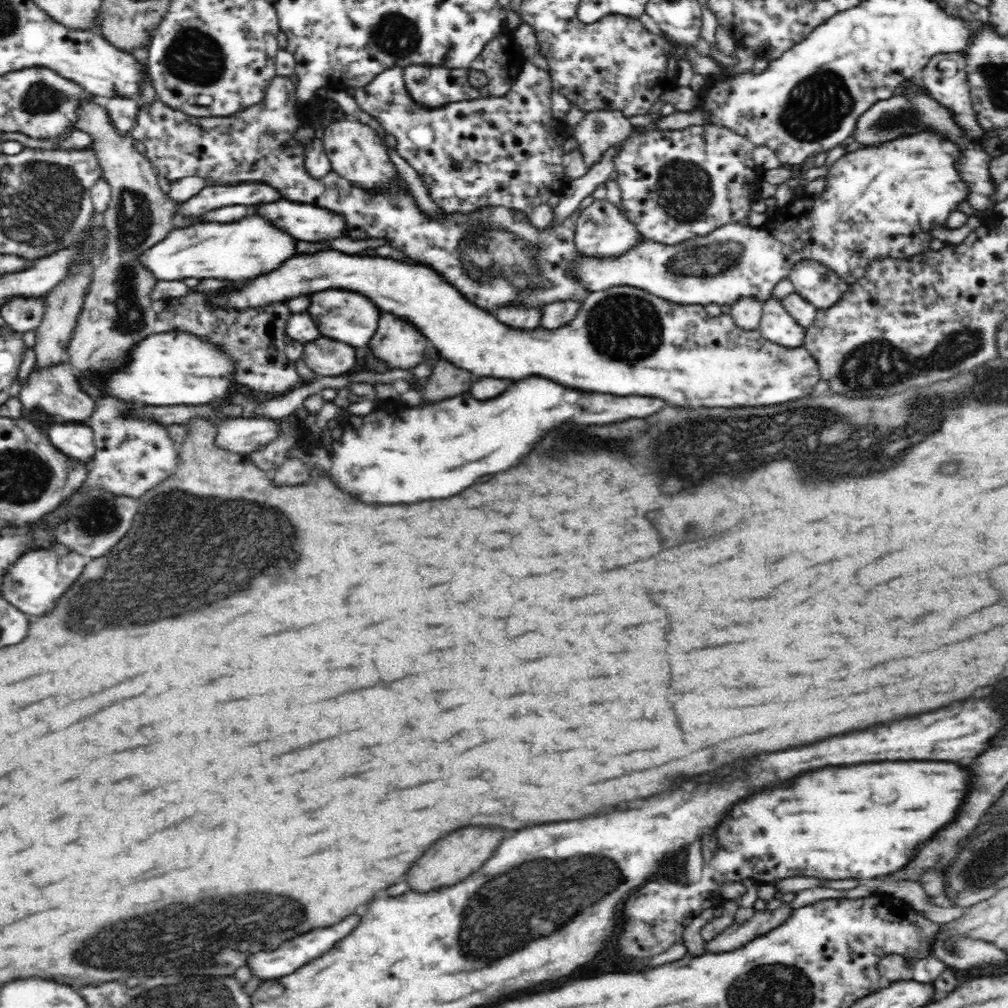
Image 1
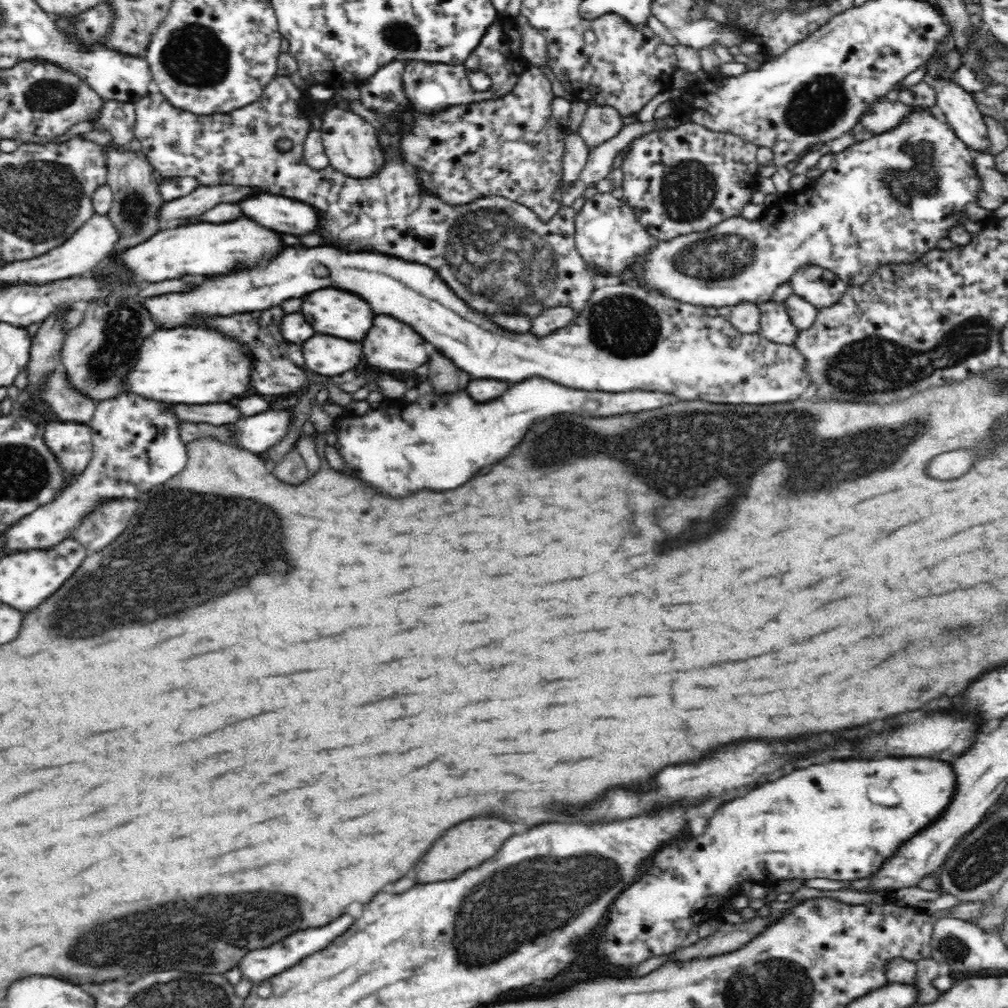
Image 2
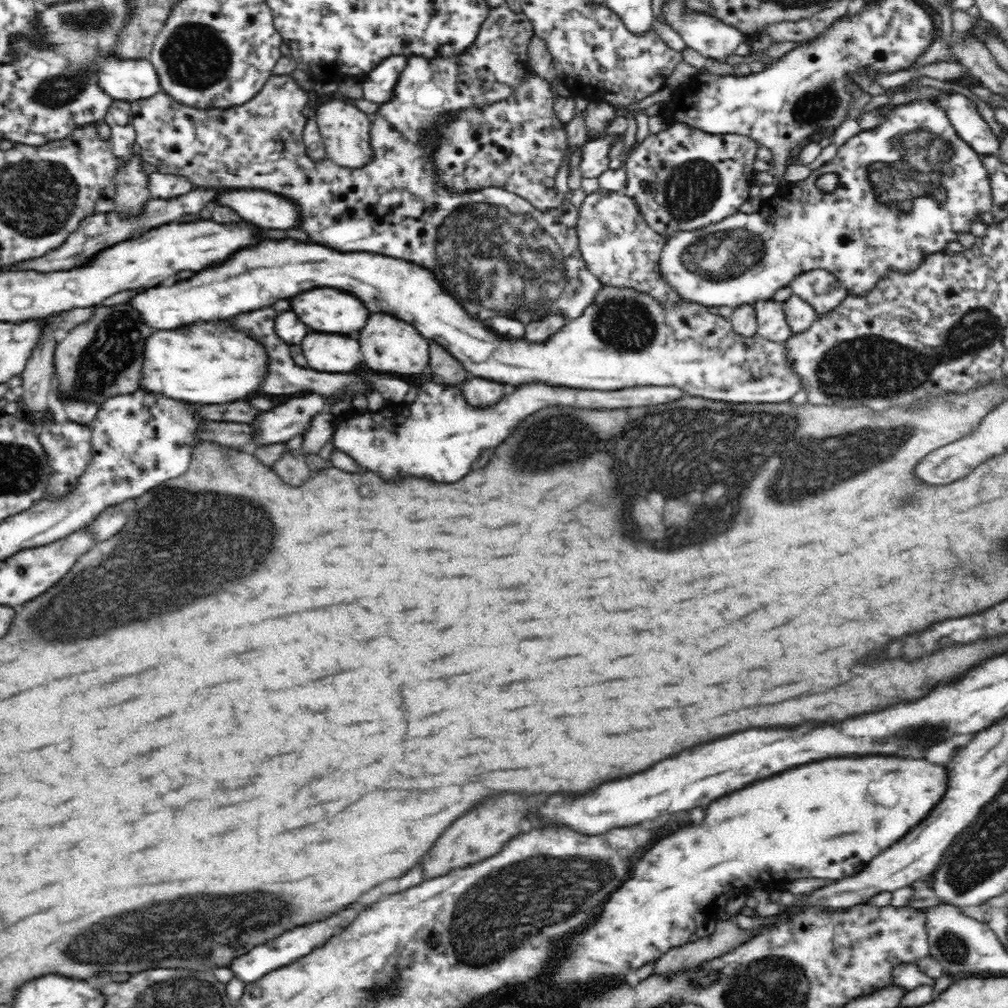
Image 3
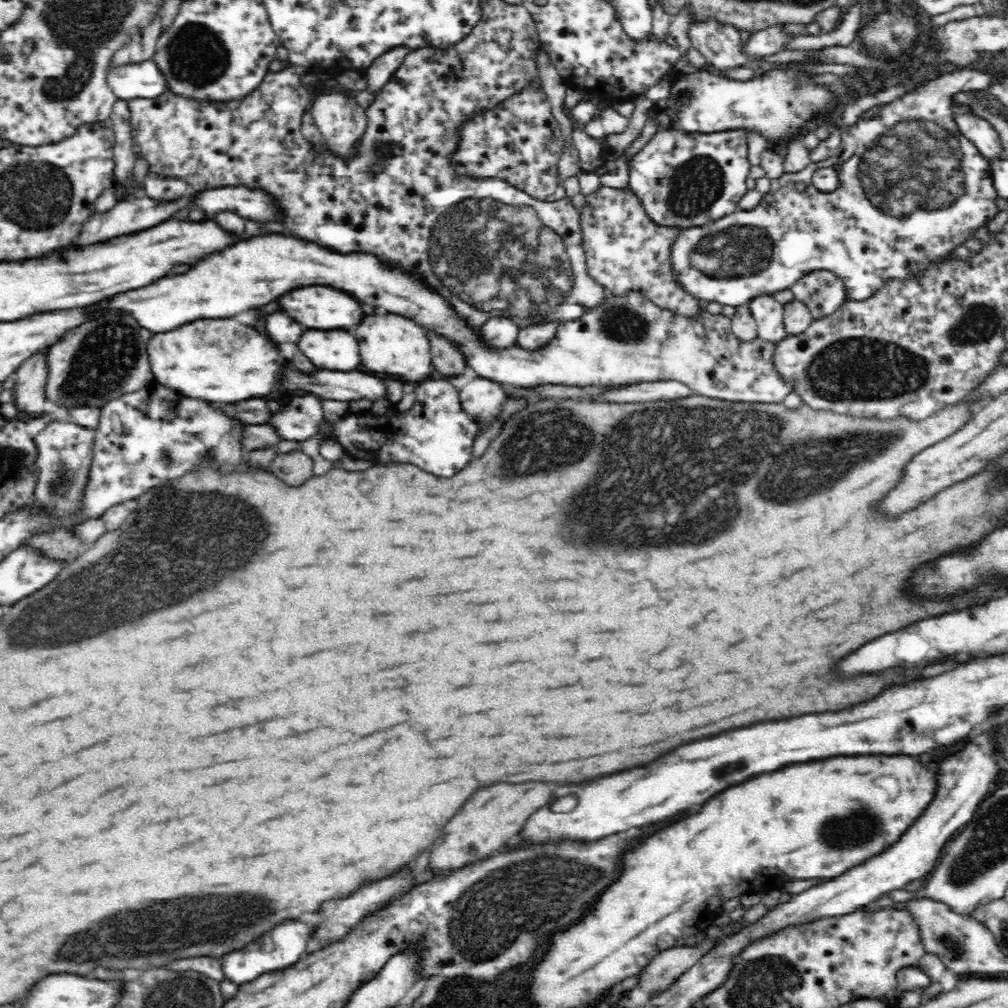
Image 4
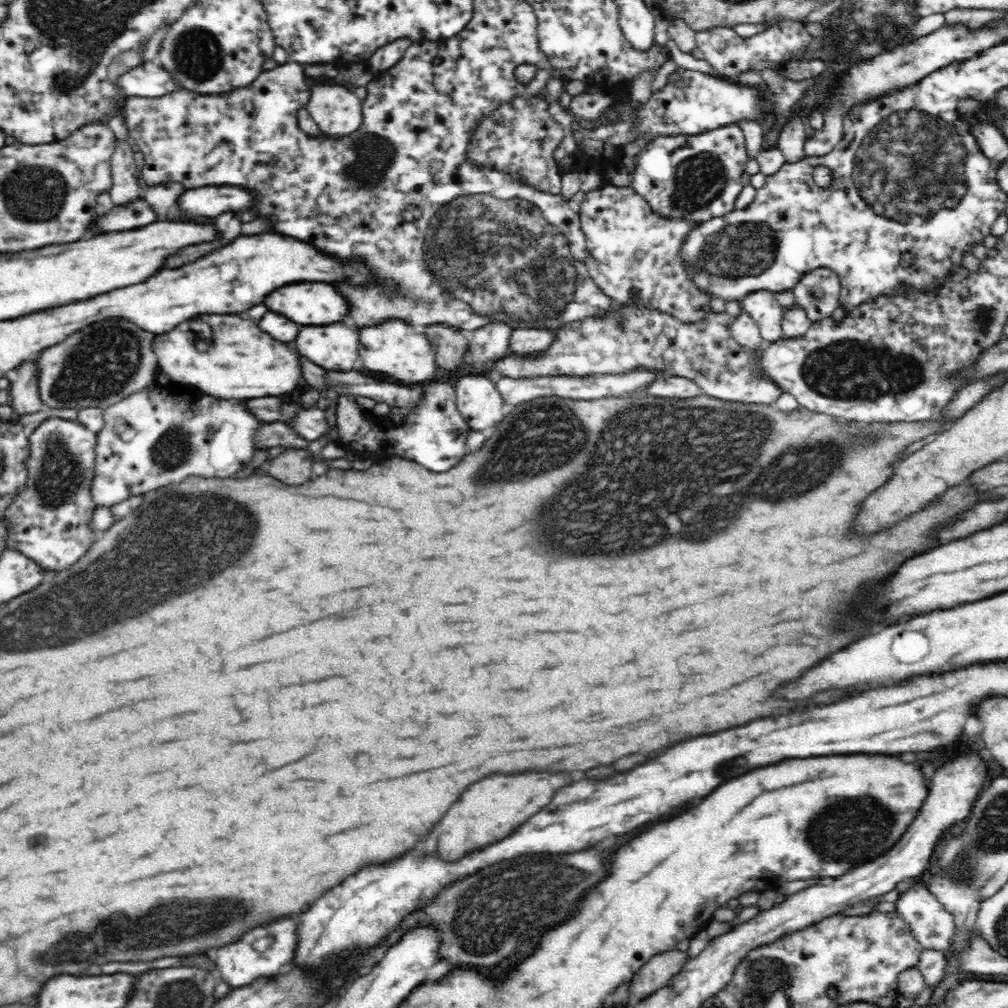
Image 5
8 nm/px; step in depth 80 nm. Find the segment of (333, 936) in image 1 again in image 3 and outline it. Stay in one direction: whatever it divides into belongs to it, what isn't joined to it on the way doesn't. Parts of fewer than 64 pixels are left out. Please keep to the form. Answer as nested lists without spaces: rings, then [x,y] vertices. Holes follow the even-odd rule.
[[[332,916],[324,922],[310,922],[310,924],[302,924],[302,926],[294,926],[290,930],[284,930],[280,936],[254,946],[250,952],[231,958],[229,965],[230,972],[234,974],[236,980],[251,983],[262,978],[266,973],[278,970],[279,968],[288,966],[303,956],[311,953],[318,946],[322,946],[332,935],[342,930],[346,926],[344,918],[340,916]]]

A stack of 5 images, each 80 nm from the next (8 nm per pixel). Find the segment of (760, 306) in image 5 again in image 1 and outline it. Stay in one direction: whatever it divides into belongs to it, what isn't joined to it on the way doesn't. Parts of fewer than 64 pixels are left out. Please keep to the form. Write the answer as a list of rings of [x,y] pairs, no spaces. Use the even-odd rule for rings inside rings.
[[[776,296],[763,301],[759,331],[773,344],[796,348],[803,346],[806,328],[800,326]]]

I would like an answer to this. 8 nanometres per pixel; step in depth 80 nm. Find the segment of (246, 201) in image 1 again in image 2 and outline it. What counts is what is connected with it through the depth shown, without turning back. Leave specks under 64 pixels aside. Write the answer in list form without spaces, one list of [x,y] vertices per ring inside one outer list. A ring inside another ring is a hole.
[[[198,185],[190,194],[176,200],[164,201],[164,204],[157,210],[158,222],[170,222],[170,220],[196,220],[188,216],[200,216],[214,208],[220,202],[234,202],[242,196],[258,194],[260,189],[246,186],[202,186]]]

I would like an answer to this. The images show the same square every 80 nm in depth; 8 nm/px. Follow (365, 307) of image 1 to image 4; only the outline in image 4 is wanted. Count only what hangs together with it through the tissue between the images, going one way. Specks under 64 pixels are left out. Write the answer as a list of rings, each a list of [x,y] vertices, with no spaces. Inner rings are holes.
[[[304,286],[290,290],[288,294],[280,294],[276,304],[282,312],[286,312],[296,322],[304,324],[306,328],[348,328],[352,322],[358,320],[358,304],[348,294],[342,294],[330,286]]]

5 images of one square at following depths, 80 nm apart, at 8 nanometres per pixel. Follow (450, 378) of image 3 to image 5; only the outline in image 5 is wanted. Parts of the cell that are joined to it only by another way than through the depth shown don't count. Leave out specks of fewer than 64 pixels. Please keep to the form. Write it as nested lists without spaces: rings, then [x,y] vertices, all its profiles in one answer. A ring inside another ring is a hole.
[[[442,323],[427,325],[421,330],[426,332],[427,340],[430,340],[430,345],[434,349],[437,364],[440,362],[440,368],[452,370],[460,366],[460,362],[463,362],[462,356],[465,356],[464,352],[468,348],[468,338],[464,330],[442,326]]]

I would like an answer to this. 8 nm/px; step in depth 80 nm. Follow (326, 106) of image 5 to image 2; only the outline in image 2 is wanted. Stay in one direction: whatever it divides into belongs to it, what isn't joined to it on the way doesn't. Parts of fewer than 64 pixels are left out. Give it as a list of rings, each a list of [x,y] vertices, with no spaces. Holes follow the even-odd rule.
[[[330,108],[322,114],[321,136],[329,164],[334,170],[342,171],[351,177],[365,177],[383,163],[383,152],[377,143],[377,129],[352,109]]]

